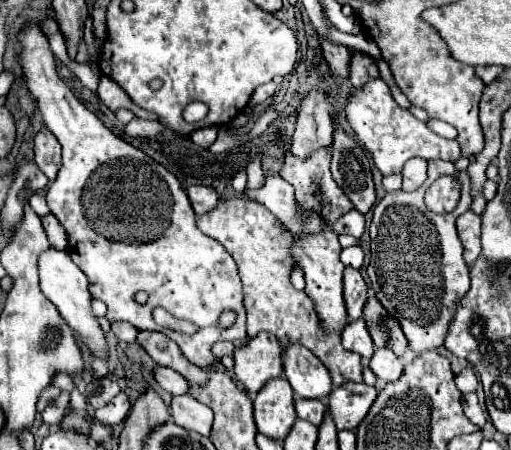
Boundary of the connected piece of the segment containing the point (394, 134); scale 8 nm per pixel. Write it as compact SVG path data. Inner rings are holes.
M381 78L369 82L369 86L361 90L353 90L347 104L347 120L351 128L355 130L357 138L373 154L375 166L381 170L383 176L401 172L403 164L415 156L425 158L425 160L443 158L443 160L453 160L453 162L461 156L461 148L457 140L441 138L425 122L419 122L411 112L399 108L399 104L391 96L389 86Z

